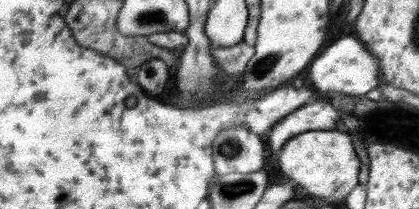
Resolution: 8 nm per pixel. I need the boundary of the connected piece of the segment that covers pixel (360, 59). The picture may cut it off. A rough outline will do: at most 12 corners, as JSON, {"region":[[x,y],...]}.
{"region":[[356,36],[331,40],[309,65],[320,94],[371,94],[380,61]]}

